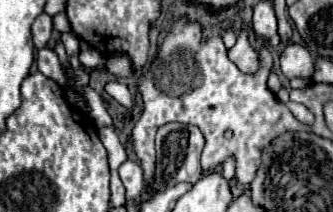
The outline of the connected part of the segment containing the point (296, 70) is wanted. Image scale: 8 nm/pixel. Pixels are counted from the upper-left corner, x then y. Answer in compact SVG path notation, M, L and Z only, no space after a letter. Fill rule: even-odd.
M287 44L281 52L281 70L287 78L311 78L313 60L305 46Z

